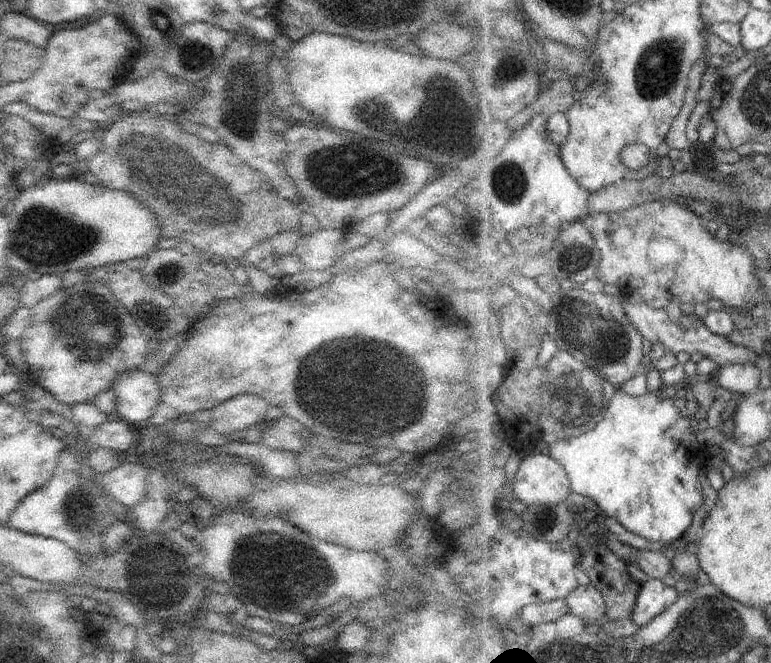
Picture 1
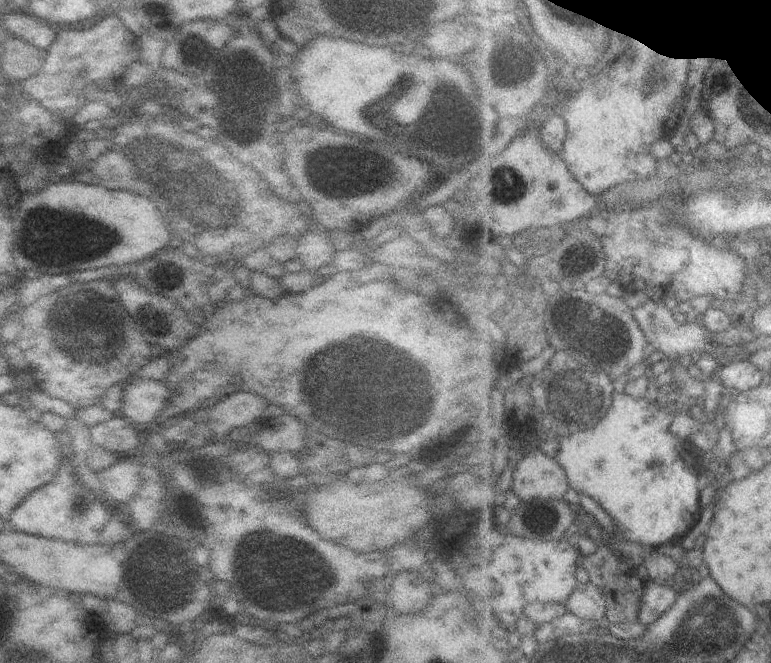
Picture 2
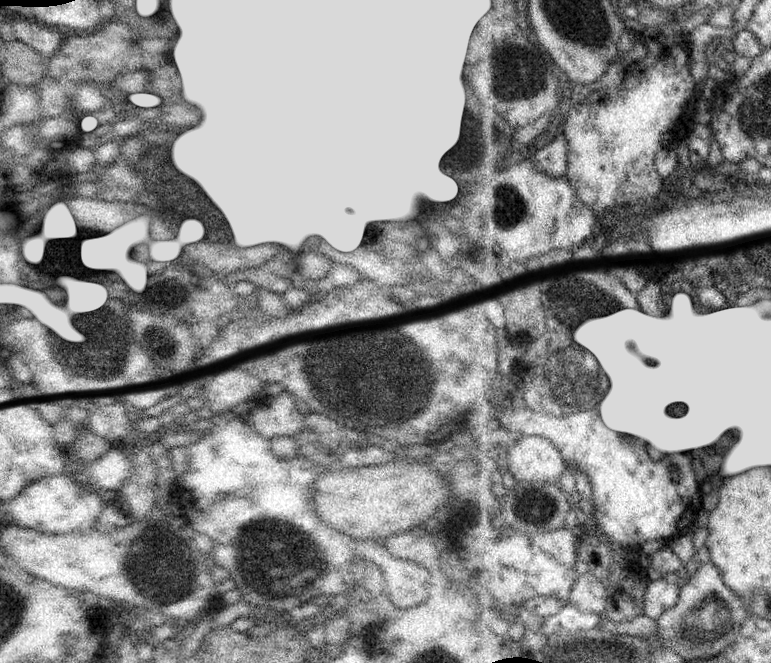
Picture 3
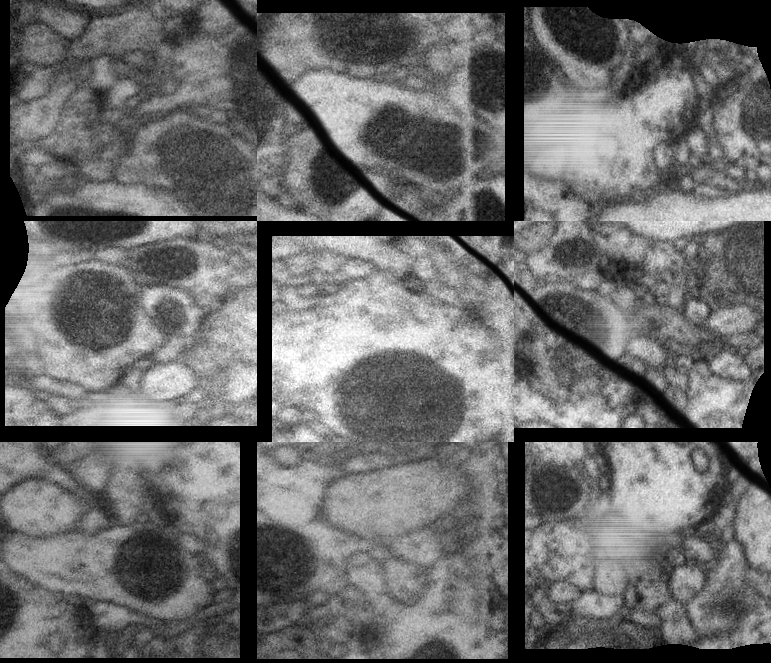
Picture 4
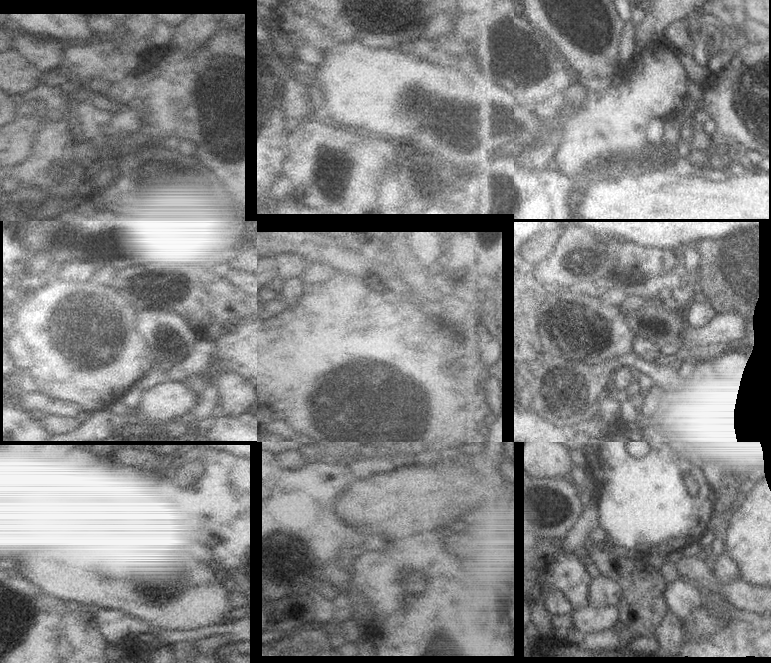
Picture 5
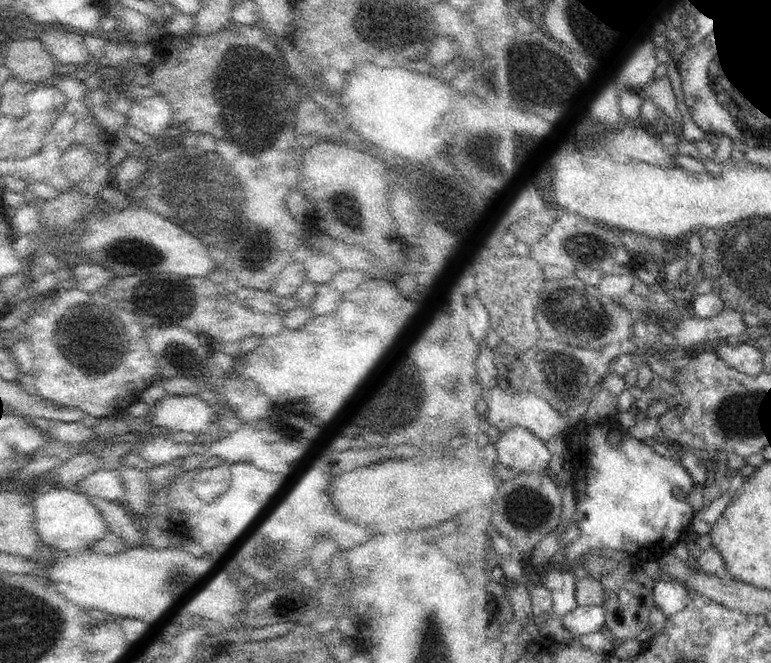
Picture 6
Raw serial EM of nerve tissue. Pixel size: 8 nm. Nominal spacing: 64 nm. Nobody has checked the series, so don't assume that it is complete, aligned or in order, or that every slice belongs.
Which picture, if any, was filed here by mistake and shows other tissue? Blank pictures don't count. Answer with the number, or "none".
none

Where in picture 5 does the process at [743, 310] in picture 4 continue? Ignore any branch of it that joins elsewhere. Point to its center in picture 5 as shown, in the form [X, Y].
[731, 329]

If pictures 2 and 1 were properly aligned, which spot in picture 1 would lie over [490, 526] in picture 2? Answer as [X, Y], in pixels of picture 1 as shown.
[490, 526]

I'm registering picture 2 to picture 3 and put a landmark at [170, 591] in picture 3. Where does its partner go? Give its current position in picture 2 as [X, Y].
[172, 600]

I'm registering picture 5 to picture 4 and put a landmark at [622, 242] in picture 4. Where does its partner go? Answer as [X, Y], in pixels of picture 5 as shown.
[625, 250]

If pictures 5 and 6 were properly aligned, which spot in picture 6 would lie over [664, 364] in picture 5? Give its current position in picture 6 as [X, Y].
[667, 355]

